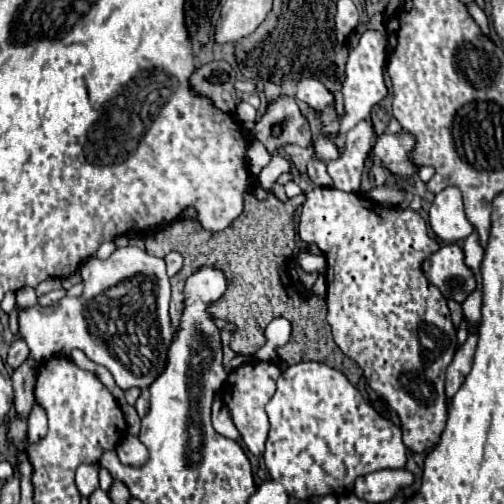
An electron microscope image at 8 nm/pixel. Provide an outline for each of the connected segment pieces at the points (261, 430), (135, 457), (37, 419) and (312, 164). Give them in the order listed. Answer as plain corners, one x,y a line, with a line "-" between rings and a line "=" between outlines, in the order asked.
247,362
243,366
239,366
237,370
233,370
223,386
223,394
225,394
225,404
229,408
229,414
237,426
237,430
241,432
243,444
249,448
251,454
261,456
263,454
263,446
267,440
267,430
269,430
269,422
267,422
267,414
265,414
265,404
271,400
271,396
275,394
275,382
279,378
279,368
271,362
=
127,434
119,446
117,446
117,454
119,454
119,460
127,466
143,466
149,458
149,452
145,448
145,444
133,436
133,434
=
33,406
27,428
29,428
29,442
31,444
41,442
45,438
45,434
47,434
47,416
45,416
41,406
=
317,158
309,160
309,178
317,186
331,186
331,176
327,174
327,166

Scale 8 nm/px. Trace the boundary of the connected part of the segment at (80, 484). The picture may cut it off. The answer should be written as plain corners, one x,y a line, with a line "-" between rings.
79,464
75,470
75,484
81,496
89,496
99,486
99,464

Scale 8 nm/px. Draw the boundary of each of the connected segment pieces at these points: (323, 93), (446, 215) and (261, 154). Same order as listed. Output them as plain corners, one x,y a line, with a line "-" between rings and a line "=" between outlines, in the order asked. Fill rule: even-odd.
303,78
297,82
297,94
299,100
307,102
313,110
323,110
333,102
333,94
317,80
317,78
=
447,186
435,194
429,210
429,224
435,236
445,244
459,242
473,232
473,224
465,216
463,198
457,186
=
253,140
245,152
245,160
247,160
247,170
257,176
263,170
263,166
269,164
271,156
267,150
263,150
263,144
259,140

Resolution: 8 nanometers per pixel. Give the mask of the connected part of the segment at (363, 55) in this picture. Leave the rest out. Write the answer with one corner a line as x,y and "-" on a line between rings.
367,30
363,32
359,46
355,50
349,52
347,58
347,66
345,66
345,80
341,86
341,94
343,94
343,106
345,106
345,114
343,114
343,124
339,128
339,134
335,138
335,146
339,148
339,152
345,146
345,136
351,128
357,126
357,122
361,118
369,118
371,108
385,98
387,88
385,88
385,80
383,80
383,66
385,66
385,58
387,58
387,34
375,32
375,30

